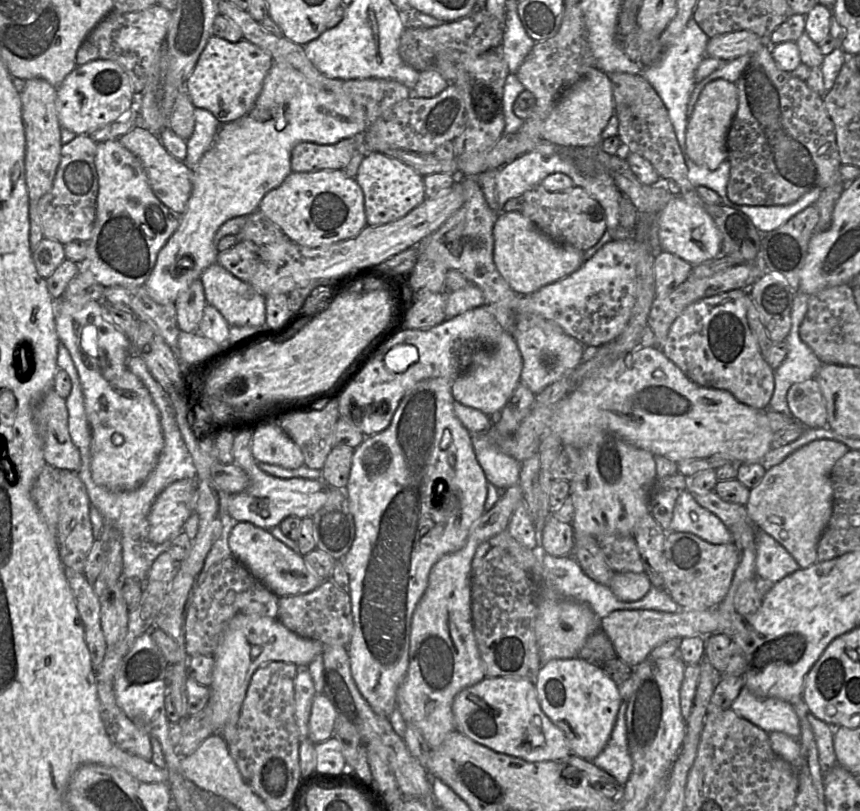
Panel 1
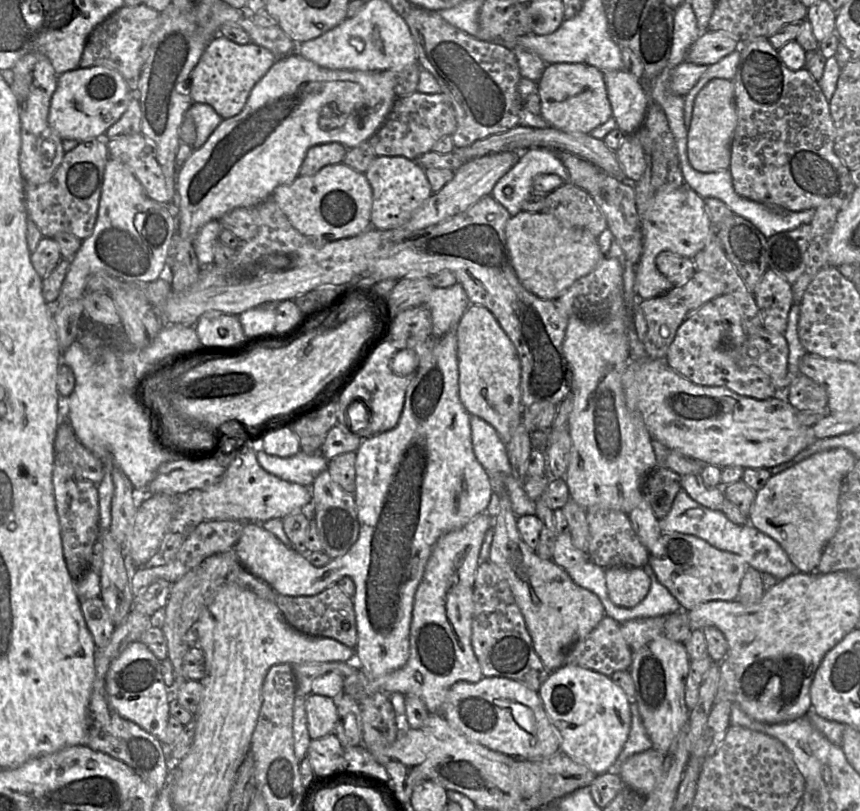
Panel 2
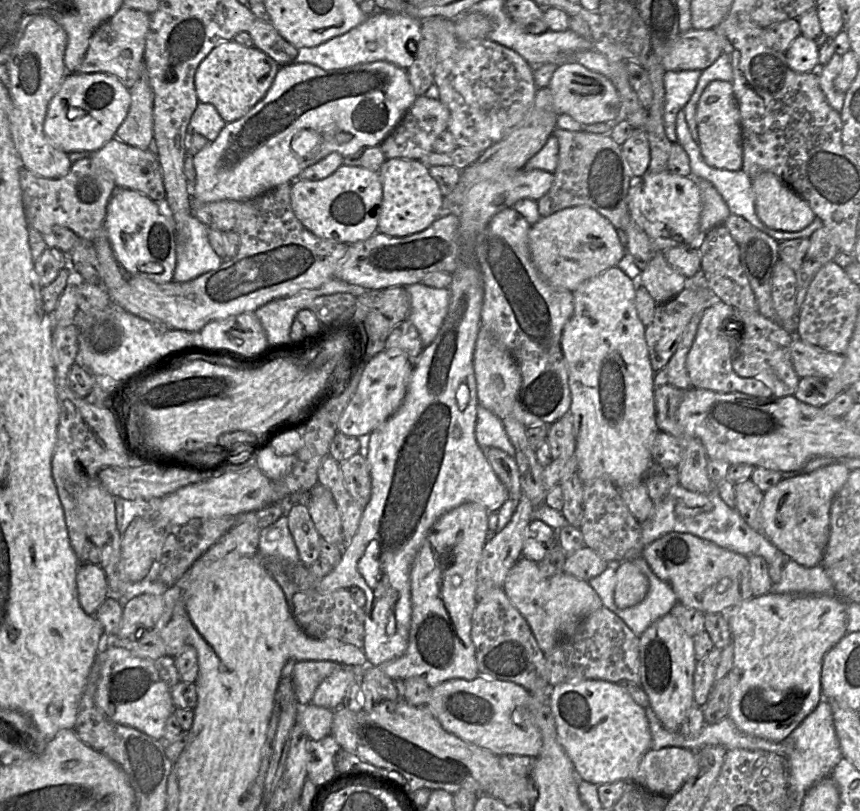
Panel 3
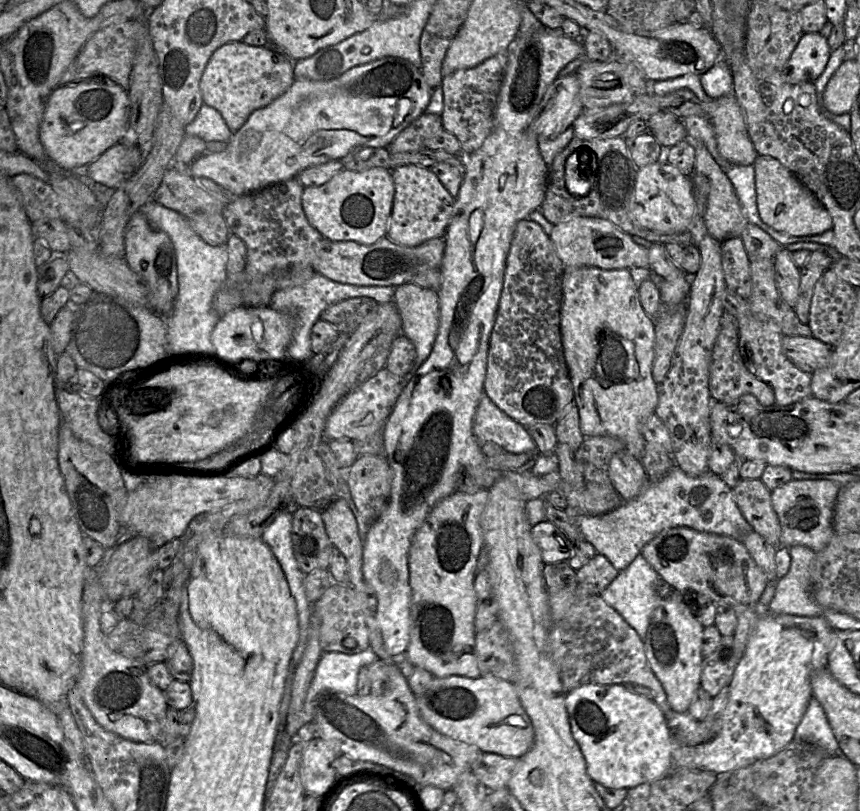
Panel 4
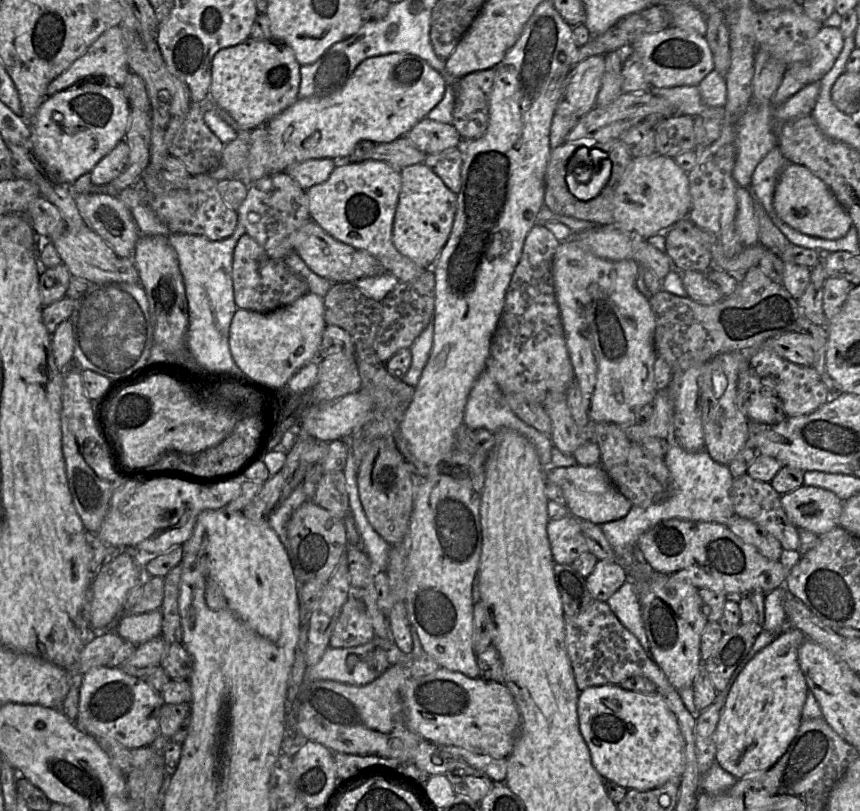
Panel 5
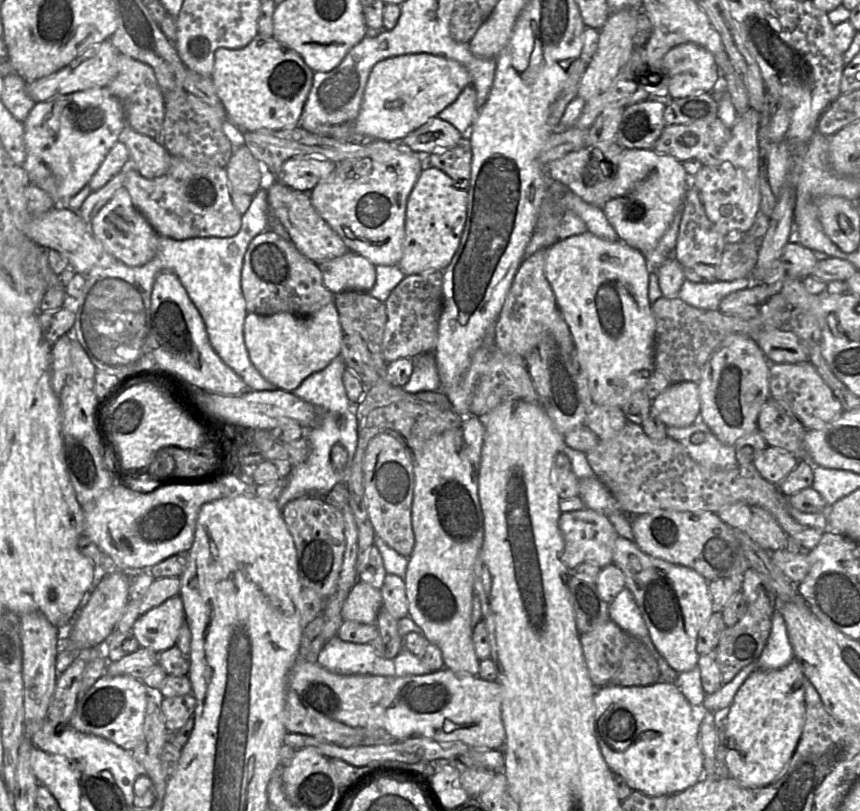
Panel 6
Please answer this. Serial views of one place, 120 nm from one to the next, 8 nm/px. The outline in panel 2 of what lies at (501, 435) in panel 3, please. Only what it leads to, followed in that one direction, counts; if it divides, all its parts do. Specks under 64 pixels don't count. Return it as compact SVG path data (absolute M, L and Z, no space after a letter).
M470 415L474 455L487 472L511 475L507 449L493 426L478 416Z

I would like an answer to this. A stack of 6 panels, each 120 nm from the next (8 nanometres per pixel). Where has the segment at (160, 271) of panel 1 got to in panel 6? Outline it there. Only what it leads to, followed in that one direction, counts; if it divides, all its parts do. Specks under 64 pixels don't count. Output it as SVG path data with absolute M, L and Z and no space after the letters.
M417 53L417 54L407 54L407 55L395 56L395 57L384 59L376 63L370 72L364 90L361 108L357 118L351 123L328 126L327 135L321 135L321 136L332 137L339 141L357 141L359 143L362 142L361 137L369 137L373 139L383 140L386 142L402 142L402 140L406 136L408 136L411 132L413 132L420 126L424 125L431 118L437 117L441 111L443 111L445 108L447 108L450 104L452 104L457 99L457 97L465 87L470 85L471 85L471 77L467 69L459 62L448 58L444 58L442 56L436 56L426 53Z

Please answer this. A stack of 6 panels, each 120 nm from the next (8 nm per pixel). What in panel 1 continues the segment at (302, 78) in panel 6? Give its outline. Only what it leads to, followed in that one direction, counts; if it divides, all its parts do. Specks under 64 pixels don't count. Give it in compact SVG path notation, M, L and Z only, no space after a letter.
M212 35L186 80L184 90L195 108L209 111L220 124L229 123L243 117L253 107L273 63L269 53L245 39L232 43Z

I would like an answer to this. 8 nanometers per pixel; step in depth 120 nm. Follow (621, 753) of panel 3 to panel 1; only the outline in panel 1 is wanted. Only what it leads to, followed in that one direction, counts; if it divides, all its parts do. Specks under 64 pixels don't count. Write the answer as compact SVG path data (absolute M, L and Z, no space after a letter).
M574 657L543 663L535 679L535 687L542 711L564 732L572 753L593 761L607 746L622 703L615 682L603 671L601 665Z

